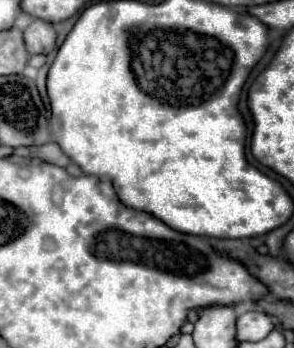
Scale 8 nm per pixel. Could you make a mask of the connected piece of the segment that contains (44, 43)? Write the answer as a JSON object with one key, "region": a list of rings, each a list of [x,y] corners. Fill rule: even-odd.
{"region":[[[35,19],[33,23],[29,23],[27,29],[23,31],[23,37],[25,37],[25,45],[27,45],[29,55],[35,55],[35,53],[47,55],[55,49],[55,41],[57,41],[53,25],[43,19]]]}

